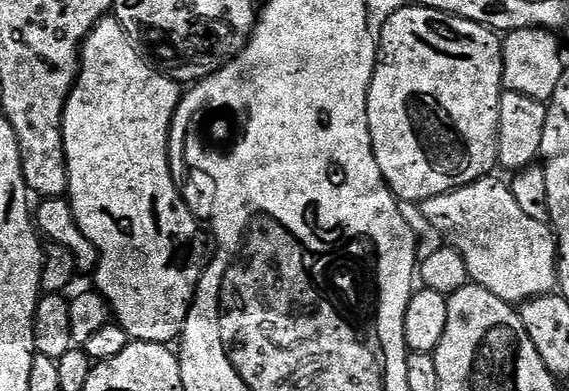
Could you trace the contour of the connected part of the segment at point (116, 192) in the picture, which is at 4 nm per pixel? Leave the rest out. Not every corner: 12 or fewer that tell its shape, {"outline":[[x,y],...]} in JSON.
{"outline":[[115,17],[62,131],[96,290],[172,344],[207,267],[169,153],[181,92]]}

